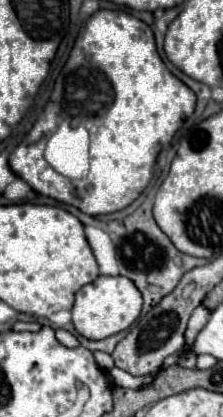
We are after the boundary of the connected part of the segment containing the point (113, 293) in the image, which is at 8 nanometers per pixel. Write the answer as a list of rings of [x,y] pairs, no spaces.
[[[99,275],[93,283],[79,289],[71,313],[73,313],[73,325],[75,325],[77,333],[81,333],[87,339],[105,339],[115,333],[125,331],[139,317],[141,293],[129,277]]]

